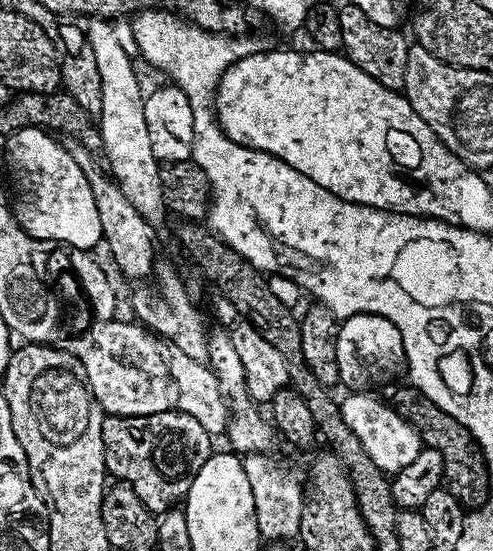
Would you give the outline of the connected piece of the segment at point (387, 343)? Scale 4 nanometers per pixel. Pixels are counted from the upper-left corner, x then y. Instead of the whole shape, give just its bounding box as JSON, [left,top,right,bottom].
[336,314,406,392]

